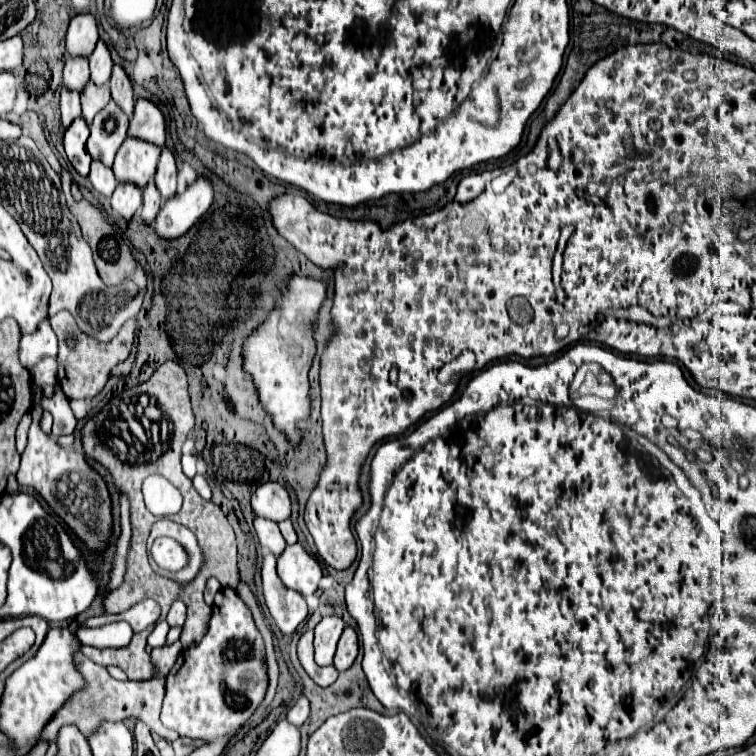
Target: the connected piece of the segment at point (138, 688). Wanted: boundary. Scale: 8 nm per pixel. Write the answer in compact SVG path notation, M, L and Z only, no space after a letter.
M77 654L77 666L87 680L87 688L83 692L79 692L77 696L73 696L71 702L65 704L65 708L55 716L57 720L51 720L51 724L47 724L41 740L49 740L49 744L53 744L59 728L65 724L77 724L81 734L85 738L89 738L89 732L93 732L93 728L97 728L97 724L101 724L101 720L123 722L125 718L137 718L137 720L145 722L151 732L159 732L159 728L161 728L159 714L161 714L161 704L165 698L165 680L163 678L153 678L153 680L145 680L145 682L133 682L133 680L119 682L109 676L107 668L93 664L83 654Z

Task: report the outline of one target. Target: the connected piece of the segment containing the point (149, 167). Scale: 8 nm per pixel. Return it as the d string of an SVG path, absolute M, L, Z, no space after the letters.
M129 136L117 150L113 172L119 182L133 182L143 188L155 176L159 154L161 148L157 148L157 144L149 144L147 140L133 140Z

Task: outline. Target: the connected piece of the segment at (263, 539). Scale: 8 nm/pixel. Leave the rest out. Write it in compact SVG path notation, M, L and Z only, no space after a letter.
M255 518L255 532L259 538L259 544L267 550L271 550L275 556L279 556L285 550L285 538L281 536L281 530L277 528L277 522L265 520L265 518Z

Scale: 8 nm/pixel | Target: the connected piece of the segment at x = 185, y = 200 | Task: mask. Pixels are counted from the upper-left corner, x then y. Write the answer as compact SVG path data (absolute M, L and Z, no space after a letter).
M197 176L197 180L187 186L183 194L175 194L163 202L155 230L161 238L175 240L183 236L211 206L213 202L213 184L207 176Z

